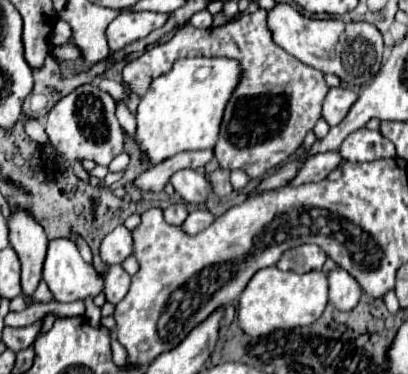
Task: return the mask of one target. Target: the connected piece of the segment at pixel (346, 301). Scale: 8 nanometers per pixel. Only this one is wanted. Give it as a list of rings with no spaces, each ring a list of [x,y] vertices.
[[[335,268],[329,272],[329,302],[337,310],[353,310],[361,298],[363,290],[357,286],[357,280],[341,268]]]

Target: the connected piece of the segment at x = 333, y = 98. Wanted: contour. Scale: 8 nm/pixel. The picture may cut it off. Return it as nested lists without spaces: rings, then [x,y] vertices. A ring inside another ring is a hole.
[[[331,88],[325,102],[323,102],[323,118],[327,120],[329,126],[335,126],[345,118],[353,102],[359,98],[357,92],[347,90],[347,88]]]

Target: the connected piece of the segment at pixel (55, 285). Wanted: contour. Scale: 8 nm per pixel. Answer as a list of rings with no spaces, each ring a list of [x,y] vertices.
[[[55,238],[49,242],[47,248],[47,258],[43,264],[43,280],[47,282],[53,298],[57,302],[75,302],[75,300],[85,300],[87,296],[97,296],[103,290],[103,278],[95,272],[91,264],[87,264],[75,242],[69,238]]]

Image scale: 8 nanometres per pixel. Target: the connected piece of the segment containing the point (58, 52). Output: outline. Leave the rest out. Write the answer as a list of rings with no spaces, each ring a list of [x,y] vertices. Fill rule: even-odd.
[[[63,44],[63,46],[57,46],[57,48],[53,50],[53,56],[55,56],[57,60],[77,60],[77,58],[79,58],[79,50],[77,50],[75,46]]]

